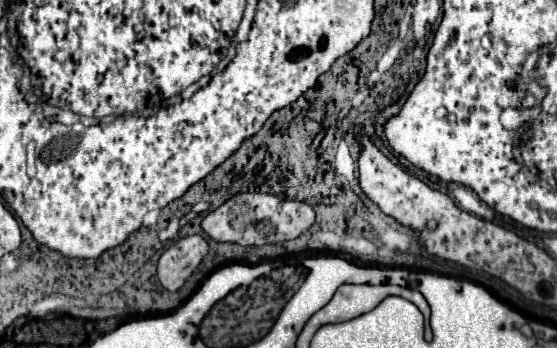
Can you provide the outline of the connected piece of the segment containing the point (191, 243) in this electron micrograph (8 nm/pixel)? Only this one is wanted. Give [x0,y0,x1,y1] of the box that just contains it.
[157,234,207,290]

